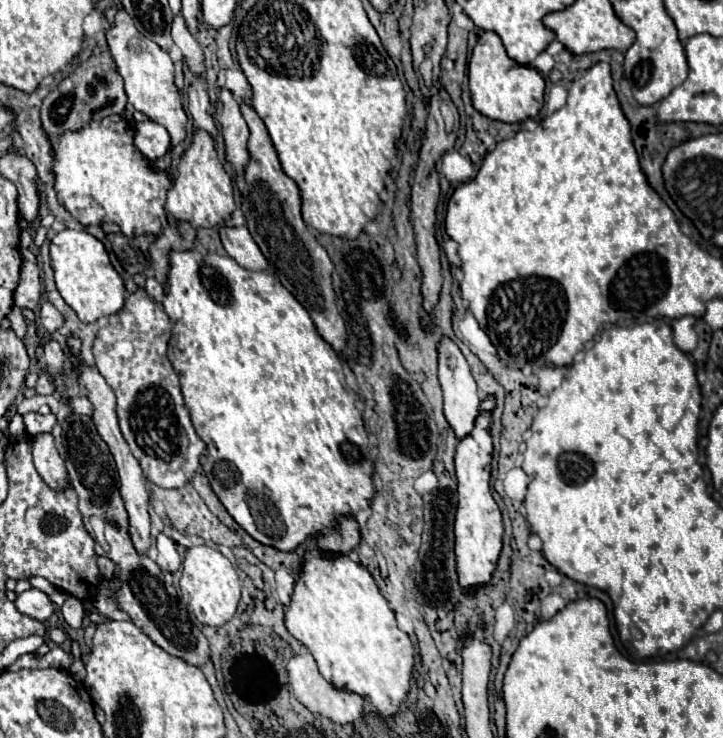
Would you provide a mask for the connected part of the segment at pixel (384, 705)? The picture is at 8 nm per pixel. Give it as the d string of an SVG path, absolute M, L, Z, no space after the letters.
M315 549L313 559L305 563L305 571L295 583L285 625L311 651L321 675L331 685L369 697L383 717L399 711L411 689L415 645L397 627L395 613L363 565L353 563L347 555L329 559L323 551Z

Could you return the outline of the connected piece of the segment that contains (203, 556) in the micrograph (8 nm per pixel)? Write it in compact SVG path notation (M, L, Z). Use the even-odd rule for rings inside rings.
M201 545L201 547L189 547L183 561L183 575L181 575L181 593L187 601L189 611L203 623L211 627L225 625L237 611L237 603L241 597L241 587L237 579L237 569L233 563L221 555L219 551Z

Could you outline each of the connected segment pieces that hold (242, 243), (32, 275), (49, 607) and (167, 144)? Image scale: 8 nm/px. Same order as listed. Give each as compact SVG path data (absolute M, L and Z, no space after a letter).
M223 227L221 229L221 241L225 251L245 269L249 271L267 271L269 265L249 235L247 227Z
M25 261L23 267L21 267L21 281L17 285L17 291L15 291L15 305L17 307L29 307L29 309L35 309L39 305L39 299L41 299L41 269L31 263L31 261Z
M31 587L29 591L19 593L17 599L15 599L15 605L23 615L29 615L37 621L47 621L55 611L53 601L49 599L49 595L35 589L35 587Z
M145 121L135 127L135 145L147 159L157 161L171 149L171 137L163 125Z

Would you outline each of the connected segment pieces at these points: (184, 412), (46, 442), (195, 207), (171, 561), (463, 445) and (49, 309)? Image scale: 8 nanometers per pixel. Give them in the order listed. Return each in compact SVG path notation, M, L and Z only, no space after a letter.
M139 287L125 299L121 313L111 315L107 325L99 329L93 345L95 367L117 395L121 433L147 479L165 489L187 485L205 451L205 443L193 431L189 409L183 407L179 377L167 359L171 327L163 305L155 305Z
M39 433L33 437L33 463L49 487L57 491L67 487L65 461L59 457L51 433Z
M195 131L191 147L185 151L181 163L179 163L179 175L175 179L175 185L167 193L167 203L165 209L169 217L175 223L189 223L191 227L221 227L225 221L229 221L231 213L235 211L235 201L233 201L233 187L231 187L231 177L225 173L217 151L215 143L205 131Z
M159 533L157 537L157 565L163 569L163 571L169 571L169 573L175 573L181 565L181 559L179 559L179 553L177 553L177 545L173 539L169 539L167 535Z
M487 395L479 405L479 415L469 437L463 437L461 441L457 441L457 447L455 447L455 473L459 483L457 487L459 507L455 515L455 555L457 555L459 583L465 591L469 591L473 585L487 583L491 579L497 557L501 553L501 537L503 537L501 511L489 487L491 453L493 453L493 437L491 437L493 409L495 409L495 397Z
M45 301L41 305L41 317L39 319L41 319L41 325L47 329L47 333L53 333L63 323L63 315L49 301Z

